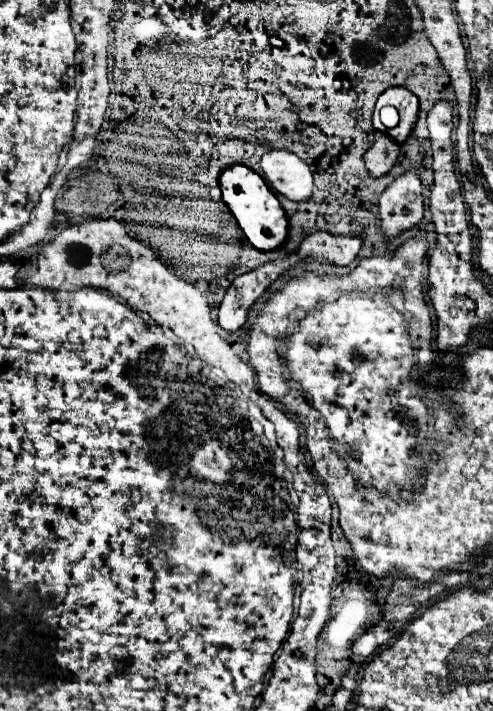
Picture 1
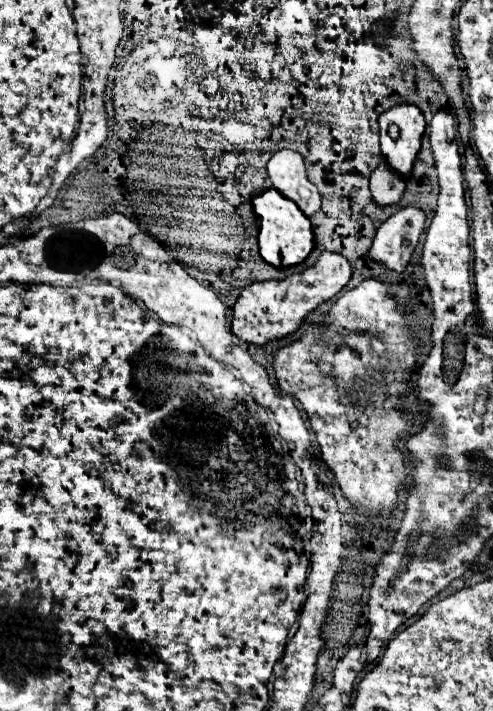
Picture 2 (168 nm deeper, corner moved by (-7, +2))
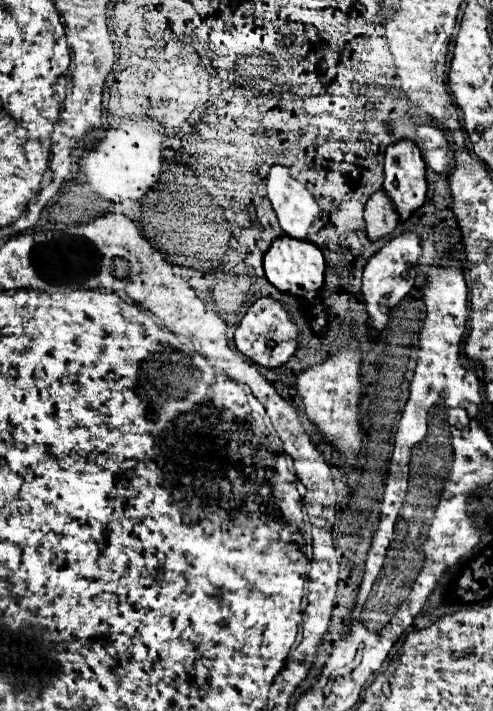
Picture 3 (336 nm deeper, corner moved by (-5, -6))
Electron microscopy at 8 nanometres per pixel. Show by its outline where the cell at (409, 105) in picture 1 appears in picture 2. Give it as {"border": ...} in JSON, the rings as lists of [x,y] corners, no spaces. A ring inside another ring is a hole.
{"border":[[[413,104],[395,106],[379,116],[381,126],[381,154],[387,166],[405,180],[413,172],[413,162],[421,150],[421,136],[425,130],[425,118]],[[389,124],[399,126],[399,136],[389,136]]]}

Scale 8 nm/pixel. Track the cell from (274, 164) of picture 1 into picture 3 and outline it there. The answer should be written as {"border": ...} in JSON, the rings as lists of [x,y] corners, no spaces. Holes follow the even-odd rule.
{"border":[[[275,164],[267,178],[267,196],[285,234],[291,238],[305,238],[319,214],[319,206],[307,188],[297,182],[285,166]]]}

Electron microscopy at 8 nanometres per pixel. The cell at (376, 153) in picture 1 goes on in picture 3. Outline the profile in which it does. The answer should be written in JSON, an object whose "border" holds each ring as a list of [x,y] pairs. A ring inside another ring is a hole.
{"border":[[[377,190],[365,204],[365,224],[371,240],[393,232],[393,228],[399,224],[397,208],[393,208],[393,202],[389,196],[385,196],[385,190]]]}

